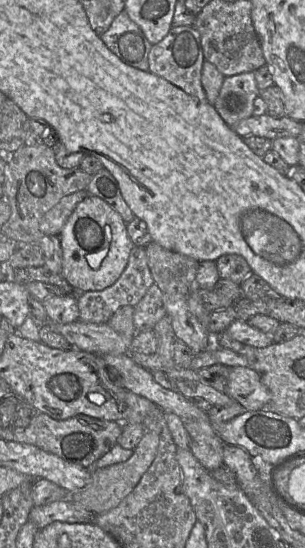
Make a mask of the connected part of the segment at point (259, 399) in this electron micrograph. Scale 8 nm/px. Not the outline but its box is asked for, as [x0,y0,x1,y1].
[225,366,270,411]

